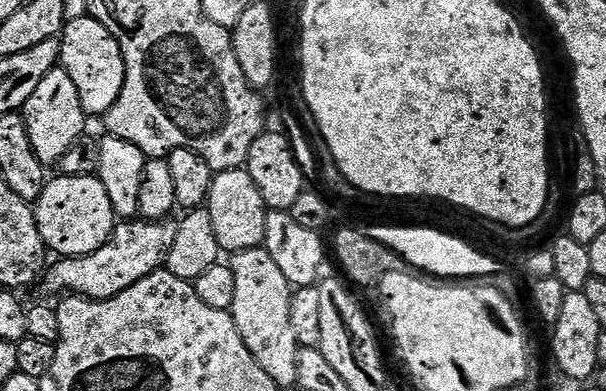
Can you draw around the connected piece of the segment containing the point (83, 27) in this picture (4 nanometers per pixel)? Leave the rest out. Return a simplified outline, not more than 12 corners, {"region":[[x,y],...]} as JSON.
{"region":[[96,17],[63,26],[59,60],[84,114],[121,95],[125,59]]}

